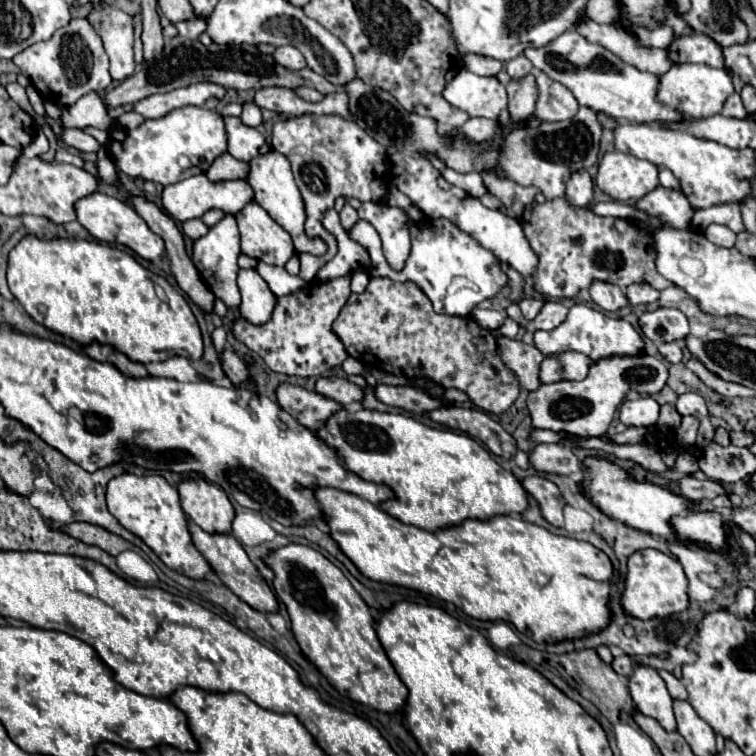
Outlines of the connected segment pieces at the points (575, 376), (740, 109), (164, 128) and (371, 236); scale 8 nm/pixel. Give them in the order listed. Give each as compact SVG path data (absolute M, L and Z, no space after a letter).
M564 352L558 356L548 356L540 366L540 380L544 384L560 380L584 380L592 364L594 362L580 352Z
M732 94L732 96L726 100L726 104L724 104L724 108L722 108L722 114L724 114L724 116L728 116L728 118L744 120L746 110L744 110L744 106L742 106L740 94Z
M184 106L168 112L158 120L146 120L140 128L134 130L122 126L112 128L108 132L106 148L112 154L116 168L126 176L168 186L184 180L190 170L200 170L202 162L206 168L212 160L224 154L226 132L222 116L218 112L212 112L204 106Z
M358 220L350 230L350 238L368 250L370 256L370 276L388 276L396 282L414 282L432 302L434 312L450 316L470 316L472 308L482 300L494 298L498 290L508 282L506 274L500 270L498 258L482 248L474 238L460 232L450 220L420 220L412 224L412 252L402 272L394 272L386 262L382 242L372 224Z

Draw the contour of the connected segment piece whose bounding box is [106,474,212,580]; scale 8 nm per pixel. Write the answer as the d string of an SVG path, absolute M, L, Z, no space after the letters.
M122 474L108 482L108 510L110 514L132 534L142 538L142 542L154 550L154 554L172 570L202 580L206 574L212 572L206 558L198 552L198 548L192 542L188 518L180 506L178 490L172 488L162 476L146 476L138 478L134 474Z

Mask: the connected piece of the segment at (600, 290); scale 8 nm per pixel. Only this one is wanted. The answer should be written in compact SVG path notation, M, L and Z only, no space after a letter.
M592 282L590 286L590 296L592 300L606 312L618 312L620 308L628 306L628 300L620 288L614 284L604 284L604 282Z

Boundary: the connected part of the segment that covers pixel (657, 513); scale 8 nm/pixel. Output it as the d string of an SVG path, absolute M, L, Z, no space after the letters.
M586 458L584 466L586 470L586 480L588 480L588 492L586 496L592 498L592 502L608 516L612 516L618 522L624 522L636 530L642 532L650 532L650 534L658 534L662 538L666 538L668 542L674 544L682 544L682 546L690 546L696 548L698 544L692 542L682 542L678 540L676 532L672 530L672 526L668 524L668 520L676 514L688 514L690 512L690 502L686 502L684 498L672 494L666 488L654 486L654 484L646 484L646 482L636 482L628 478L628 472L620 470L616 464L600 460L600 458Z

